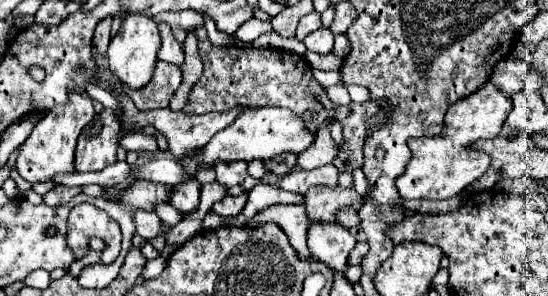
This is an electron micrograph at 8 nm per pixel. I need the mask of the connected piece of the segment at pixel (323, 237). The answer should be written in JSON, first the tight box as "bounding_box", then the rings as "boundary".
{"bounding_box":[307,222,357,272],"boundary":[[[331,222],[331,224],[311,224],[307,244],[313,260],[327,264],[333,272],[345,272],[347,258],[357,242],[349,234],[349,230]]]}

